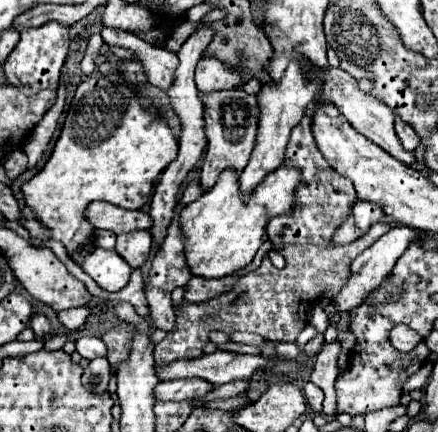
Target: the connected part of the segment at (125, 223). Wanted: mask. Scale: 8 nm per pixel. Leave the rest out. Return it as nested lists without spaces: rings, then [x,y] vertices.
[[[94,202],[86,210],[88,220],[94,228],[110,230],[114,234],[132,232],[132,230],[150,230],[152,216],[142,210],[124,210],[108,202]]]

